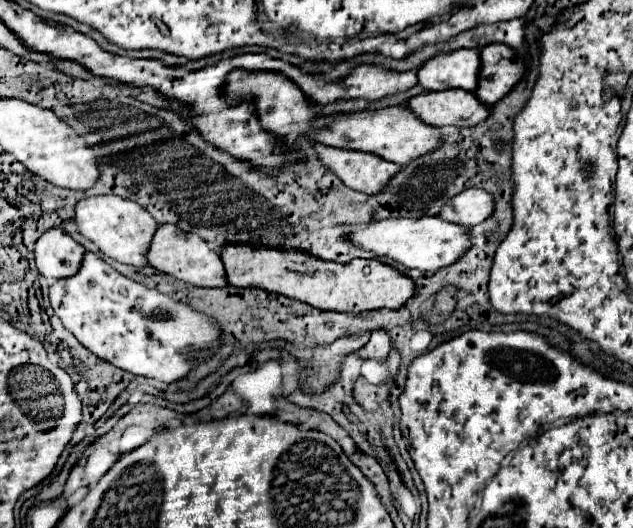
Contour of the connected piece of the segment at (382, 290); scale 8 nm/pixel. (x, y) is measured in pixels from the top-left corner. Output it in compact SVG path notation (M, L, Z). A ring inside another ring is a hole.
M224 246L222 262L232 286L260 286L264 290L312 304L320 310L336 312L364 312L380 308L402 308L414 294L416 286L412 278L404 276L396 268L380 260L352 260L350 264L324 262L304 252L272 250L272 248L248 248L248 246Z

